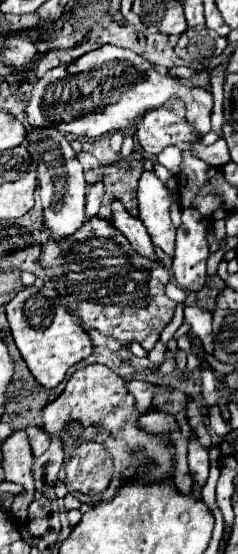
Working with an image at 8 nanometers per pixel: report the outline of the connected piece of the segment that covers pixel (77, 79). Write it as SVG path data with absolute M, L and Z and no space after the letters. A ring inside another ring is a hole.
M102 45L68 65L50 69L42 79L38 79L26 115L32 127L54 127L60 133L72 133L76 137L98 137L116 131L128 135L140 125L140 119L150 109L164 105L172 97L184 101L188 125L196 135L206 135L210 131L210 113L214 105L212 91L190 87L190 83L180 77L156 71L150 61L130 49Z

